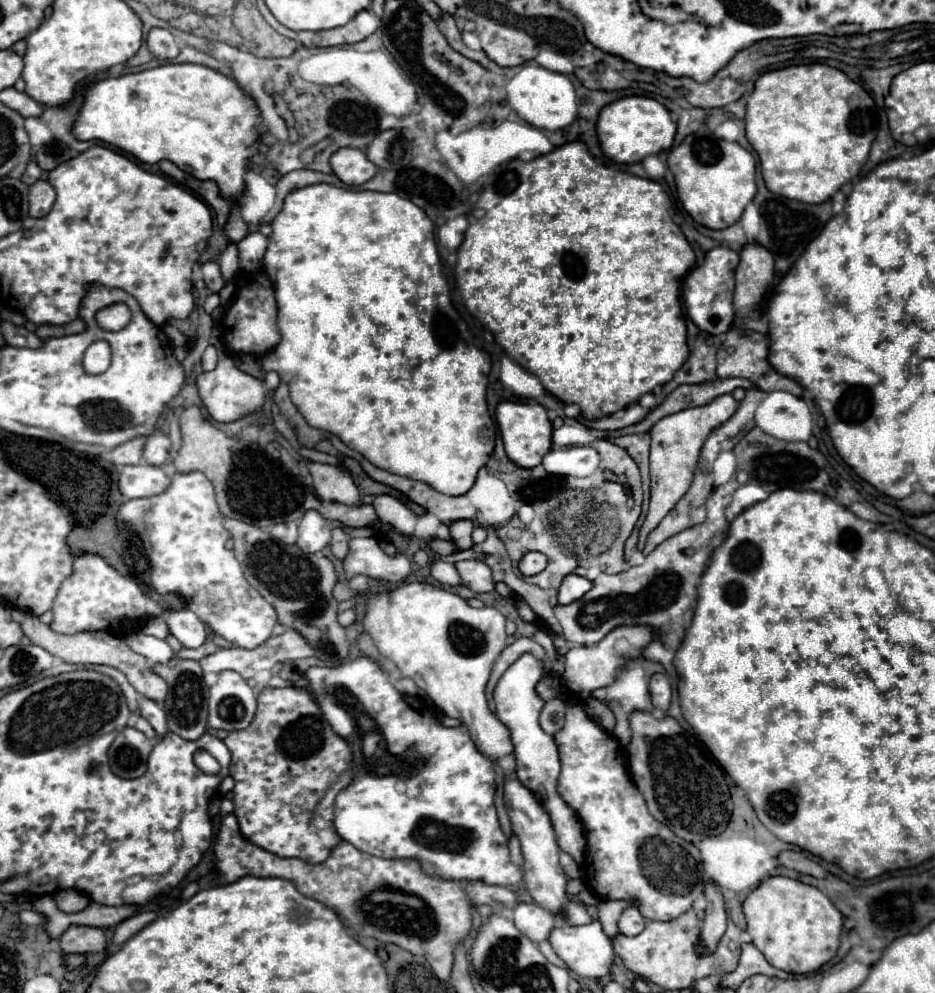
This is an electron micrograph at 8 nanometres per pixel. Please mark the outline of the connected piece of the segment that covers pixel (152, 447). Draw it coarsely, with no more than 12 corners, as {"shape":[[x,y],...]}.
{"shape":[[163,432],[147,438],[143,460],[161,466],[169,460],[171,440]]}

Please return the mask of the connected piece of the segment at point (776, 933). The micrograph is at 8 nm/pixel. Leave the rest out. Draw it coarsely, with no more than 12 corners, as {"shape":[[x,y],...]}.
{"shape":[[785,876],[745,898],[753,944],[779,970],[837,954],[841,912]]}

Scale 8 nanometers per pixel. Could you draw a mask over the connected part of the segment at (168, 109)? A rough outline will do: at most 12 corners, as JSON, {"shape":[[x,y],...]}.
{"shape":[[163,64],[85,84],[71,134],[243,194],[255,102]]}

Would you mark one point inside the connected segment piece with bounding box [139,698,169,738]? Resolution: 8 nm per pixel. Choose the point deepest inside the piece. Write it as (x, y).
(152, 712)

